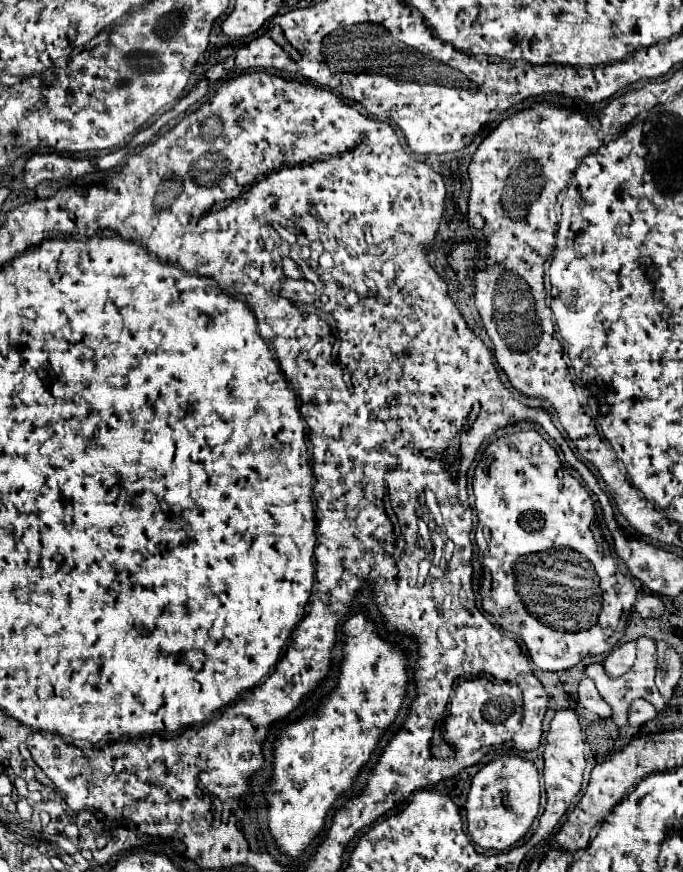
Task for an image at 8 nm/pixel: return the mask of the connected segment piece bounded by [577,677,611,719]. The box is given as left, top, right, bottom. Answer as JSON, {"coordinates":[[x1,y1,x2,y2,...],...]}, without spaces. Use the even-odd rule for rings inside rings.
{"coordinates":[[589,677,581,679,581,683,579,683,577,701,579,701,587,711,591,711,591,713,595,713,595,715,599,715,599,717,603,717,603,719,611,717,609,705,601,699,601,695,597,693,597,689,595,689,595,685,593,685,593,681,591,681]]}

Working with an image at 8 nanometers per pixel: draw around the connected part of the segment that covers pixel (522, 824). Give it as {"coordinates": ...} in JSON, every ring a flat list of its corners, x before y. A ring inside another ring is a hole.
{"coordinates":[[503,757,485,765,471,779,467,795,467,829,477,845,483,849,505,851,531,829,540,805,540,777,537,767,523,757]]}

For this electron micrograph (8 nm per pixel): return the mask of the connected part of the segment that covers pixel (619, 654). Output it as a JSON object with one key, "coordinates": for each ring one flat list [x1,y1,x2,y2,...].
{"coordinates":[[623,643,605,657,603,667,610,677,619,677,627,673,633,667,633,663,635,663,635,643]]}

